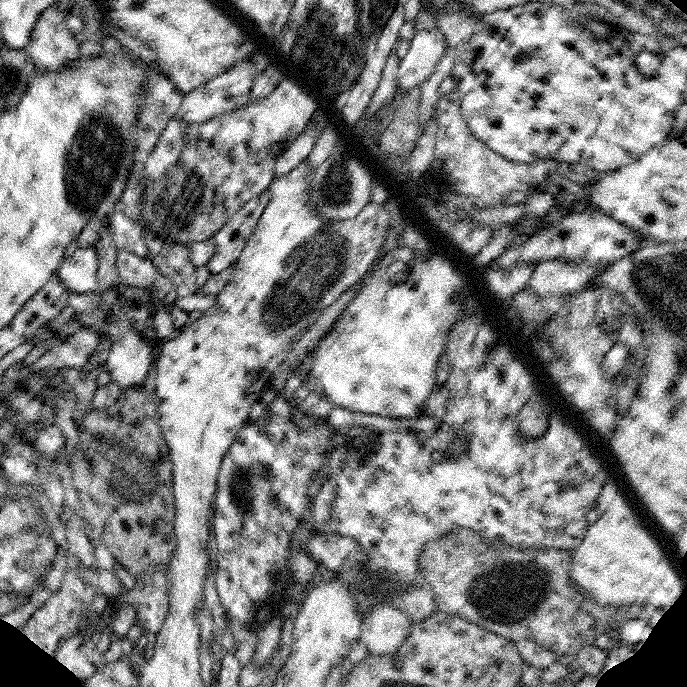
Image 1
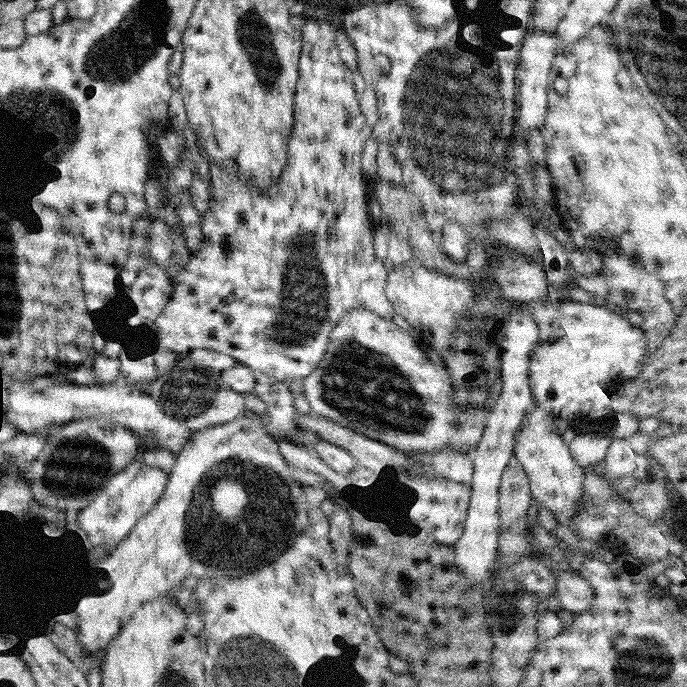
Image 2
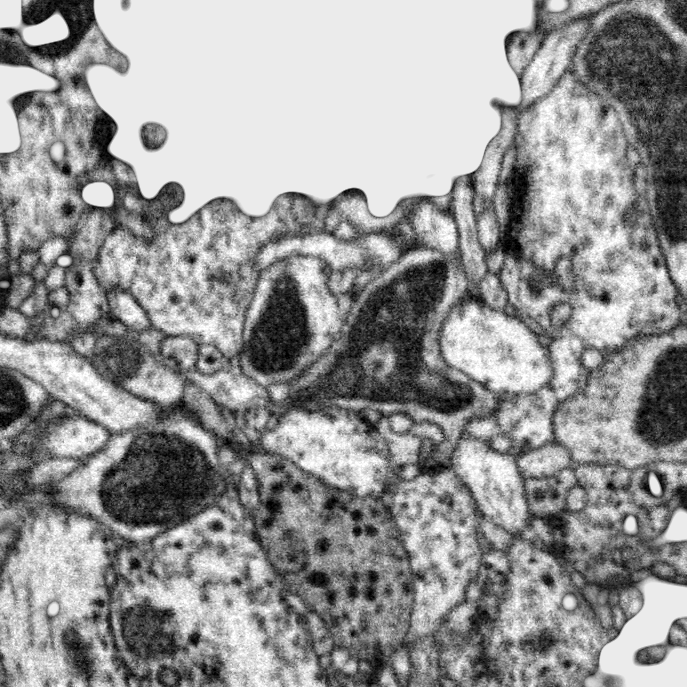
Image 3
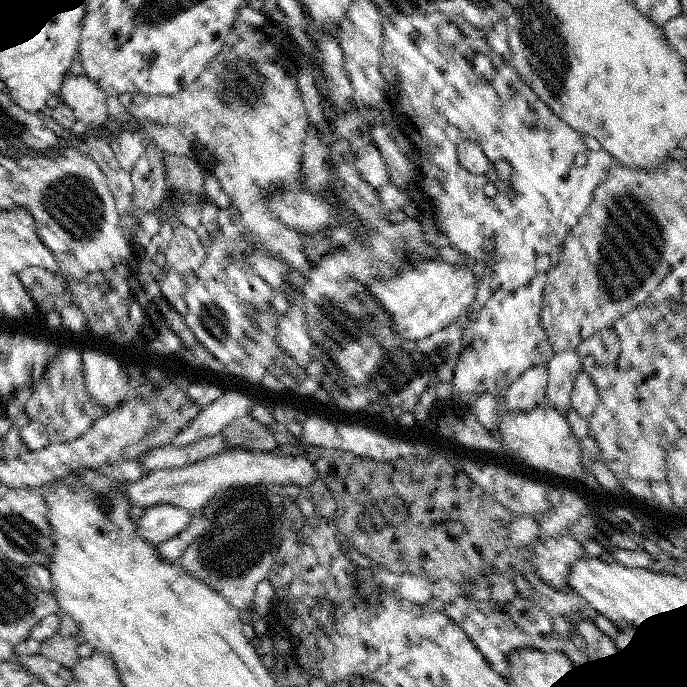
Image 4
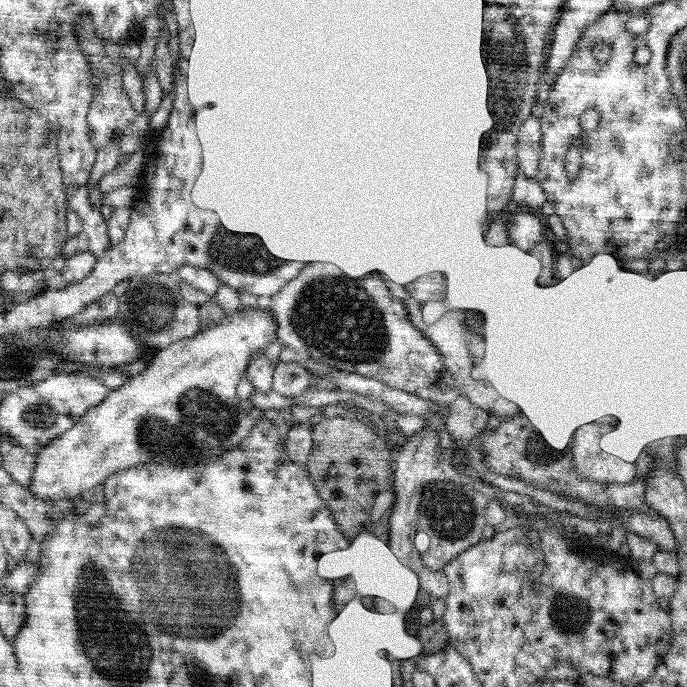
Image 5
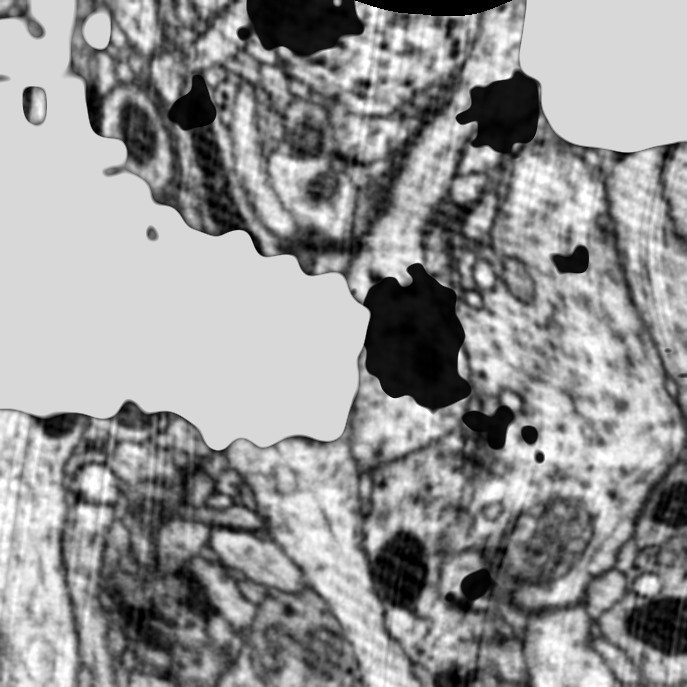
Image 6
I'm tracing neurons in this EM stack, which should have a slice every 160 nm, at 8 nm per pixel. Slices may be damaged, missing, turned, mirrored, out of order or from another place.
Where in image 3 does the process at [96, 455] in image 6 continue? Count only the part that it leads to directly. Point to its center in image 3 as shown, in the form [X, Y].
[238, 393]

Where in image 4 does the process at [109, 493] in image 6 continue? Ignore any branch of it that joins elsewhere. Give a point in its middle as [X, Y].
[160, 523]

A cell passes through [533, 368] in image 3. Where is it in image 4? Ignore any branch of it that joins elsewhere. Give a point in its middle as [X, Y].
[425, 298]

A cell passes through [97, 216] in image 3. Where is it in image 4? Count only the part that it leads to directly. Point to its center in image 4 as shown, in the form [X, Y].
[58, 393]

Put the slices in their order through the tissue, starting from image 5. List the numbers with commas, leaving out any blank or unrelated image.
5, 2, 3, 4, 1, 6

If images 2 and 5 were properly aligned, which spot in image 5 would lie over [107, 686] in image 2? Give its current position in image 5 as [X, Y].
[31, 566]

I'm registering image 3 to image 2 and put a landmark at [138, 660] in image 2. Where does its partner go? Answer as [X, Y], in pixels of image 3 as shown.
[34, 580]

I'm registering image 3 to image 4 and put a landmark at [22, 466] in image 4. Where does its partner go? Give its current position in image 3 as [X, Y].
[30, 325]

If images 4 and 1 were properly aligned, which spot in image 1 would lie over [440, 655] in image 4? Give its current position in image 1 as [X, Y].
[51, 558]

